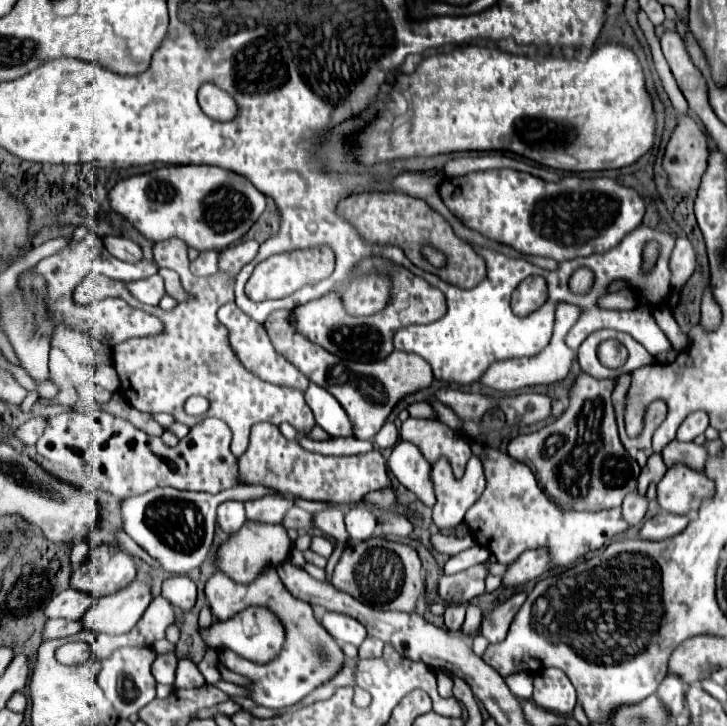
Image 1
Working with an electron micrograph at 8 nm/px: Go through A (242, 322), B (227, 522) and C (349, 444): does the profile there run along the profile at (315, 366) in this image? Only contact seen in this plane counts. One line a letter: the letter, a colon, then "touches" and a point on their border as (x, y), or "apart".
A: touches (282, 355)
B: apart
C: touches (362, 439)

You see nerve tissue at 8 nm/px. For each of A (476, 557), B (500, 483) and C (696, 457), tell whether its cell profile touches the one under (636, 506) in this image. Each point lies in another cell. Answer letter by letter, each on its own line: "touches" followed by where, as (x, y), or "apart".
A: apart
B: touches (624, 520)
C: apart

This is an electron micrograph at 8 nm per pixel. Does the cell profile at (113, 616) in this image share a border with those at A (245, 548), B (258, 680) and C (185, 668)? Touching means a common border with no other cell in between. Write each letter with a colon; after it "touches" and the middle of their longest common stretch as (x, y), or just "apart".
A: apart
B: apart
C: apart

